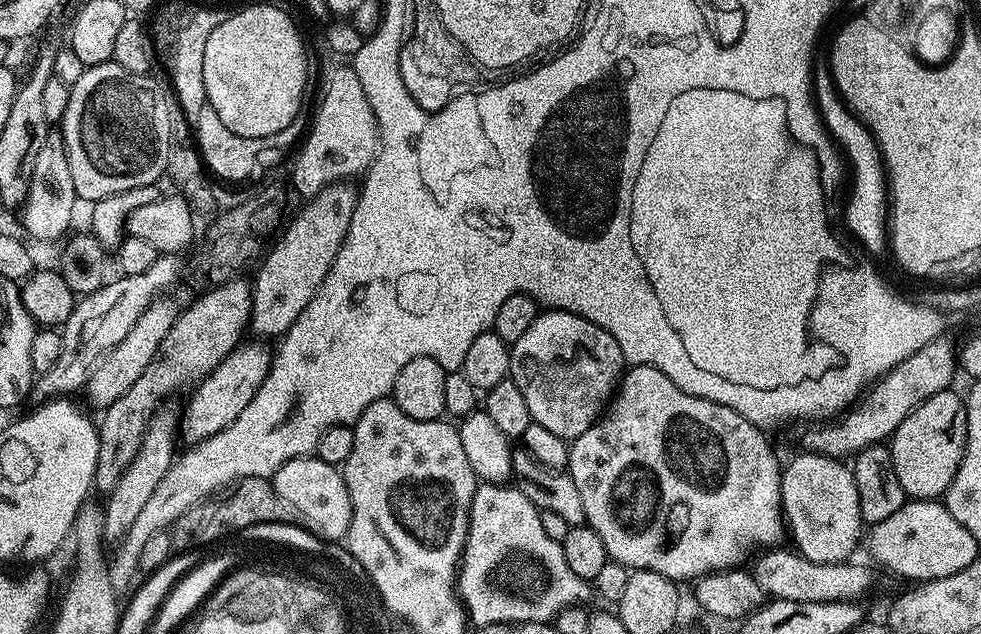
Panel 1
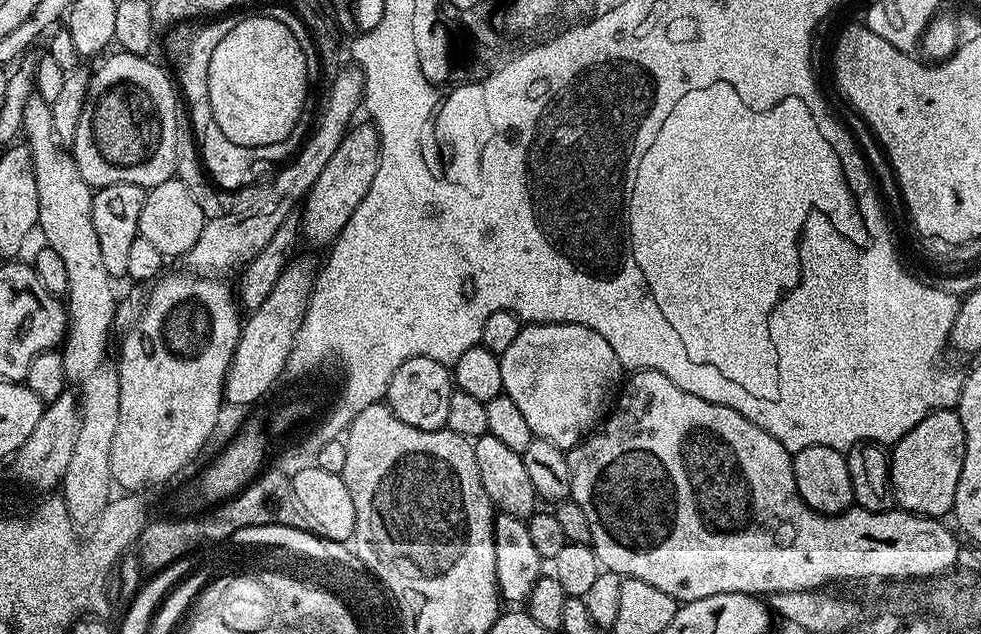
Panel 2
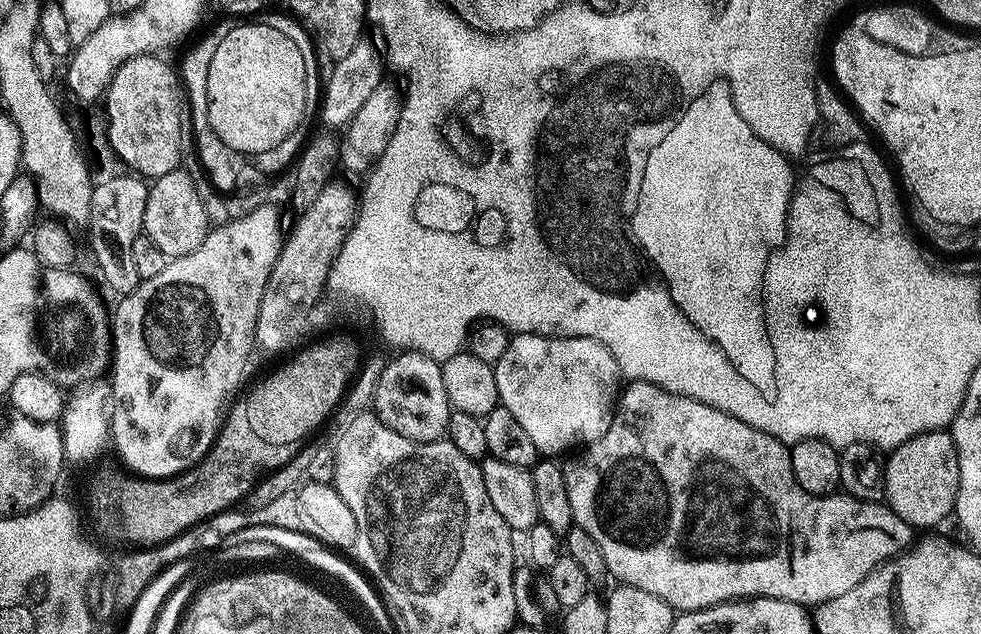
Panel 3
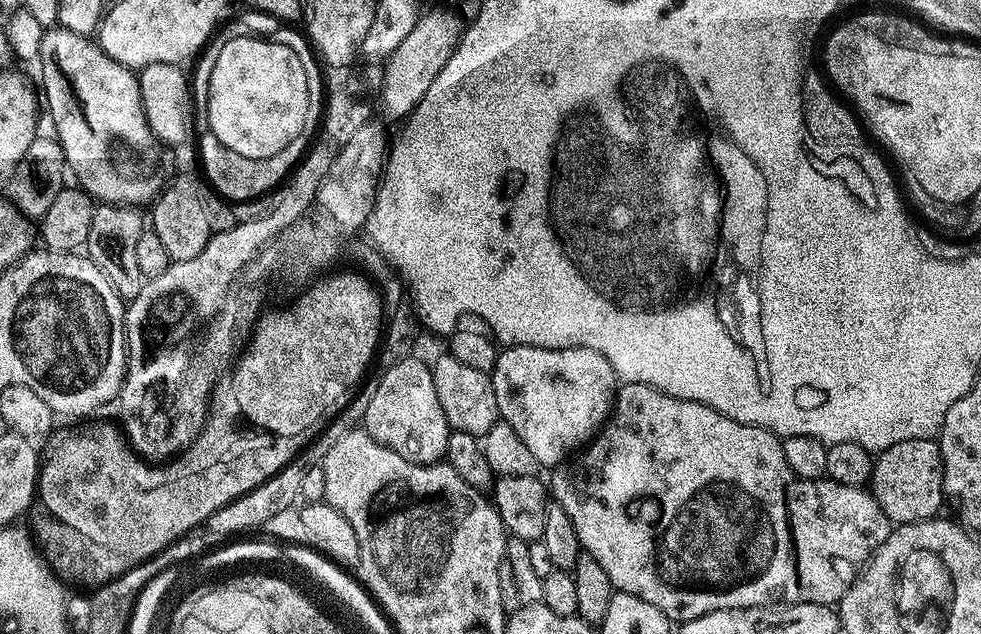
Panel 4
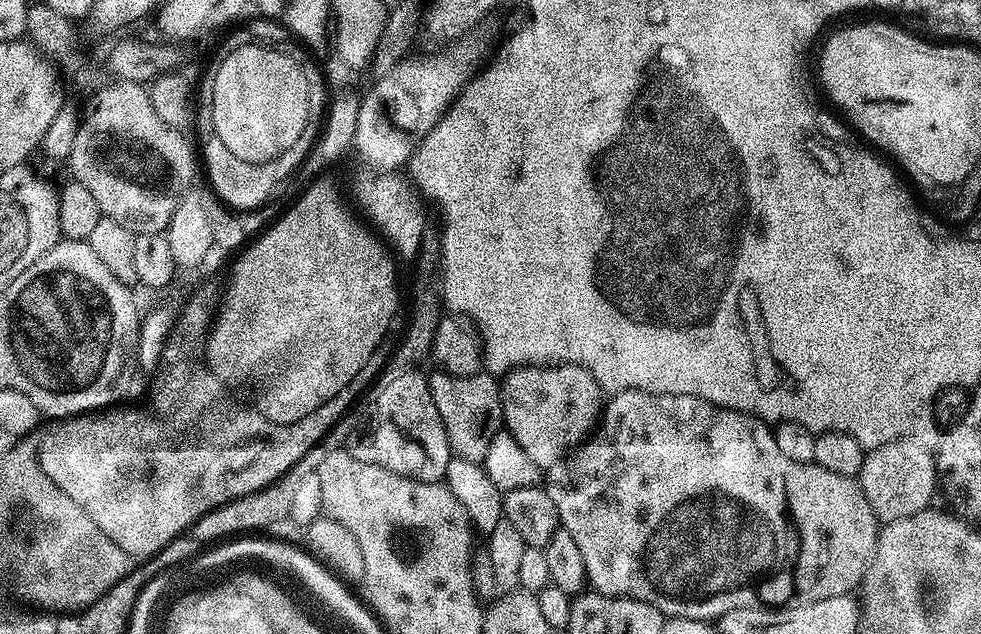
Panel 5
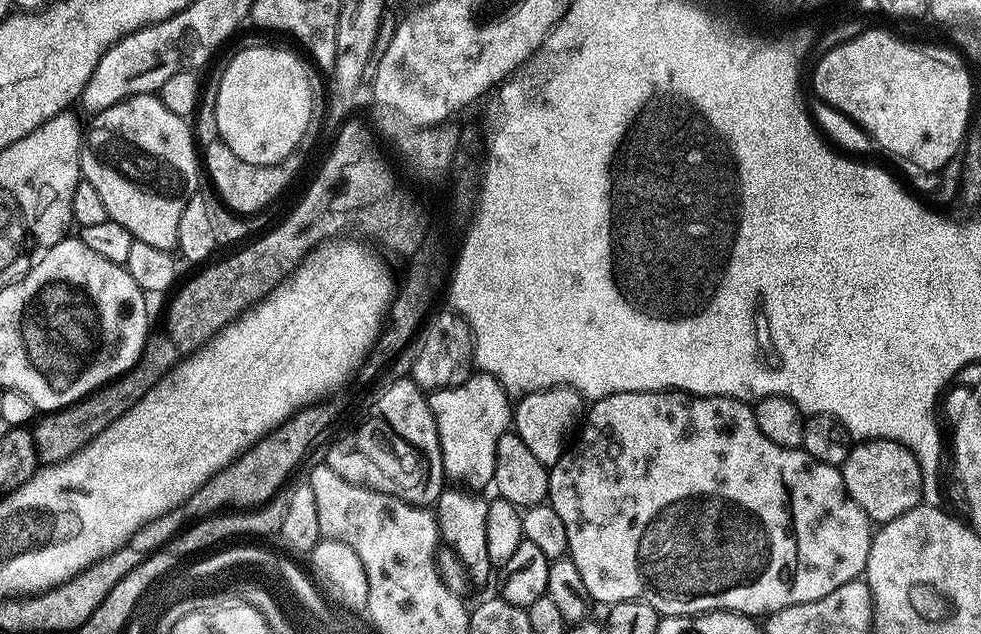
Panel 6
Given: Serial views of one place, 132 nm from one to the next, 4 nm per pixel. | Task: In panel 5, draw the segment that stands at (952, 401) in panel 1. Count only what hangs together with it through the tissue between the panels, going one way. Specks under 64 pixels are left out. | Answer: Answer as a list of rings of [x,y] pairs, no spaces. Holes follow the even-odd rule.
[[[905,438],[903,440],[891,440],[882,446],[871,449],[865,455],[860,475],[858,477],[862,494],[866,494],[866,502],[870,502],[870,510],[874,510],[877,521],[881,525],[890,522],[898,522],[898,518],[910,518],[919,512],[929,511],[932,495],[936,492],[936,476],[938,469],[936,467],[935,455],[924,444],[919,444],[919,439]]]

